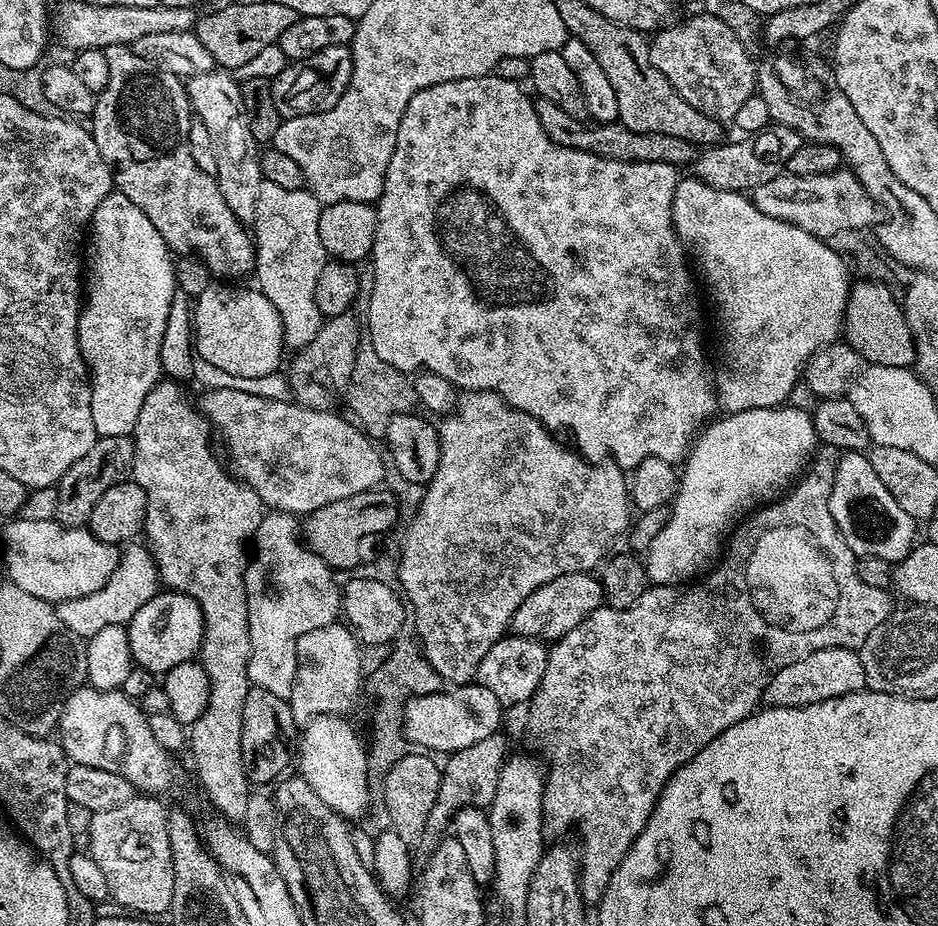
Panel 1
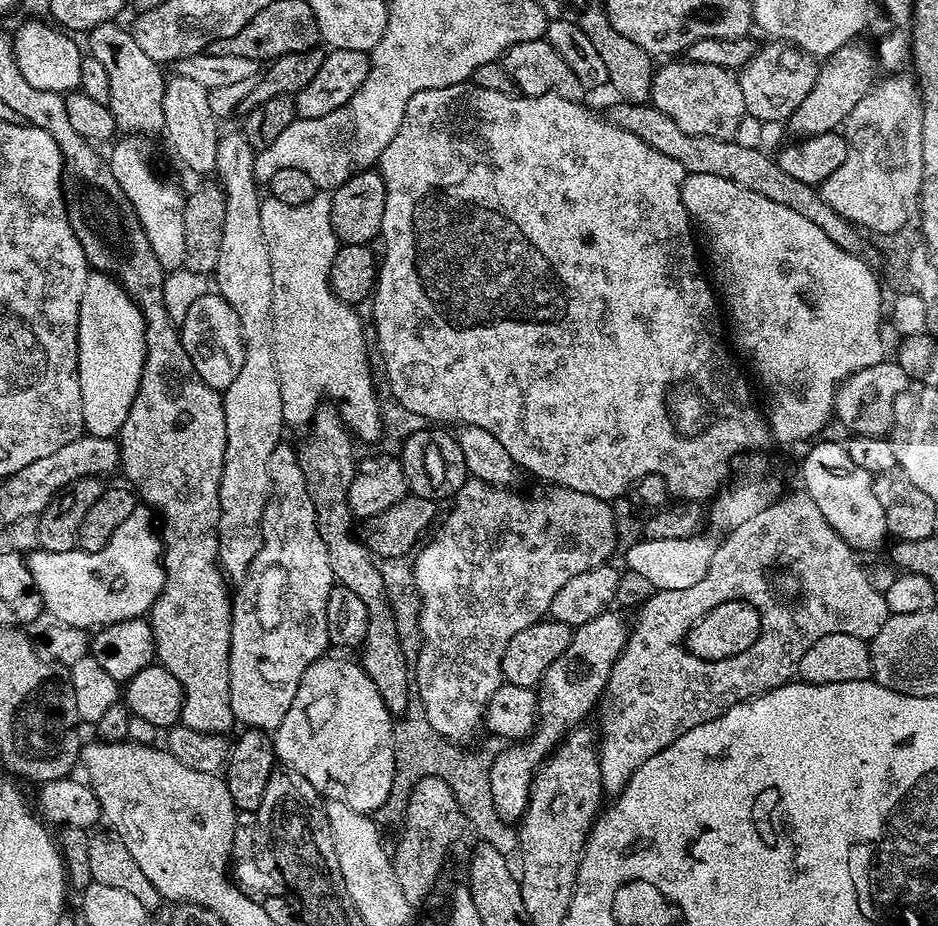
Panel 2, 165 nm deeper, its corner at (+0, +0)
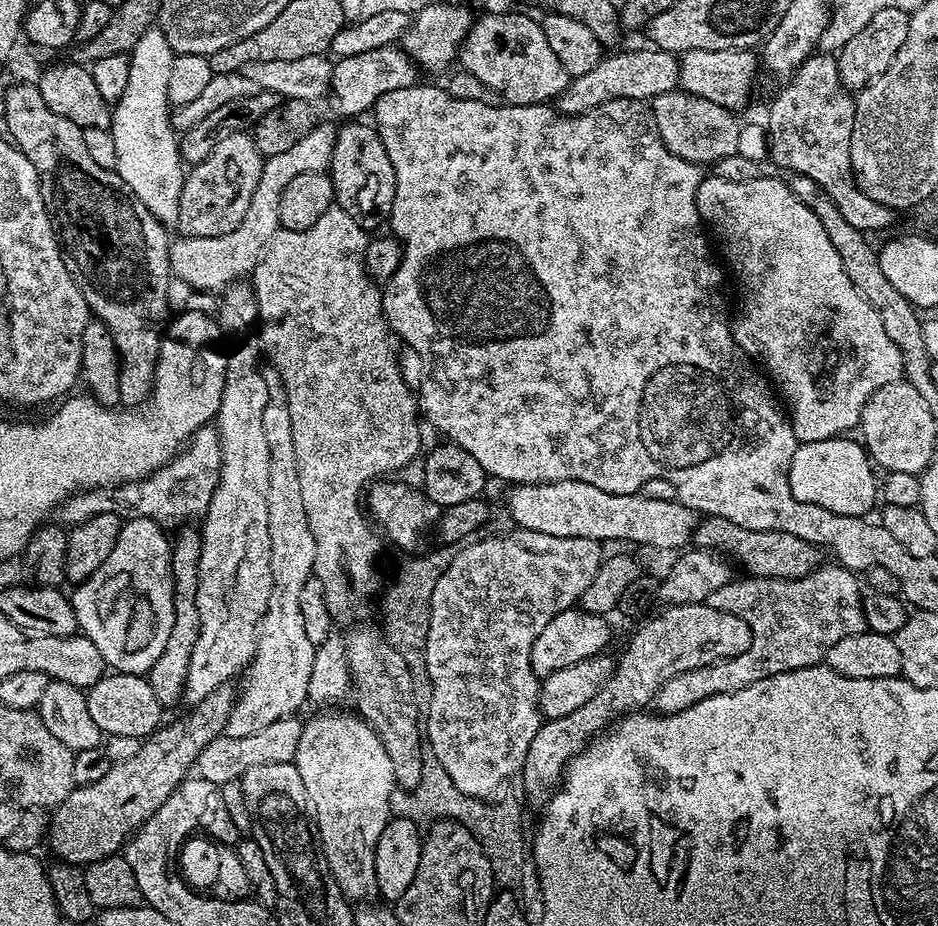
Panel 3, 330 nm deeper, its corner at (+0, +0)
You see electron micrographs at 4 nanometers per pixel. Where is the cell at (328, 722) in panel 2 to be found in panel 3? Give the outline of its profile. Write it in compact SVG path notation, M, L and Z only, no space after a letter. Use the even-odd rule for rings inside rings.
M359 715L316 716L304 724L294 763L306 786L308 806L314 817L314 831L334 882L338 882L349 902L371 901L368 899L377 895L374 854L378 838L393 815L392 797L398 788L394 766L390 758L386 758L386 746L382 746L378 734Z

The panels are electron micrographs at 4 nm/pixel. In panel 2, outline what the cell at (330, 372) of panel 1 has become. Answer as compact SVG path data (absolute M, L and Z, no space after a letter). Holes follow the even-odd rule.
M322 404L317 408L307 432L306 440L302 446L297 447L297 456L311 502L314 504L318 534L326 544L326 558L330 558L332 579L339 587L358 594L358 598L366 602L368 629L362 645L364 673L370 678L370 682L374 682L374 686L378 686L378 694L382 694L382 702L386 702L389 712L407 713L408 692L410 696L410 660L398 642L398 630L384 591L380 565L369 552L363 539L352 538L354 517L348 506L348 496L358 471L358 462L356 457L354 458L351 431L335 405Z

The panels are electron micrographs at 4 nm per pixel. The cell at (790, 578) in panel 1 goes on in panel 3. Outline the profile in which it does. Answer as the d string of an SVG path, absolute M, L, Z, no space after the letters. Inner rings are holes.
M835 562L825 563L797 580L750 575L743 579L733 578L726 586L714 590L710 603L716 608L731 610L745 620L752 631L750 646L729 660L717 660L707 668L686 670L667 680L654 701L657 713L669 716L693 708L702 698L730 694L754 686L754 682L762 682L762 678L814 666L827 657L834 642L868 627L864 617L865 597L860 594L862 584L857 573Z

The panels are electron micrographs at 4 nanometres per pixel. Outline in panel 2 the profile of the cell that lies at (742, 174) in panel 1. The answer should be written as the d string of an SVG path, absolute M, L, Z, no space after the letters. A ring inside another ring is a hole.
M853 42L834 50L834 54L827 56L821 63L824 65L817 70L812 89L795 101L796 109L793 112L791 109L787 113L786 125L793 132L793 137L803 138L837 131L847 121L850 110L854 110L854 106L858 106L858 102L862 102L864 95L874 87L878 60L871 47L860 43Z

